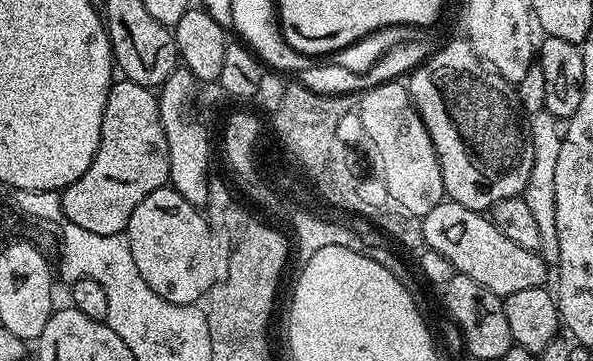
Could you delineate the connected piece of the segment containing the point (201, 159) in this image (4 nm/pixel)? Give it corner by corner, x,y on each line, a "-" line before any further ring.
176,66
173,74
165,78
157,92
159,113
165,130
165,142
169,142
169,184
185,198
185,202
196,206
206,205
209,198
211,172
211,140
203,124
191,113
191,99
197,96
197,81
188,68

